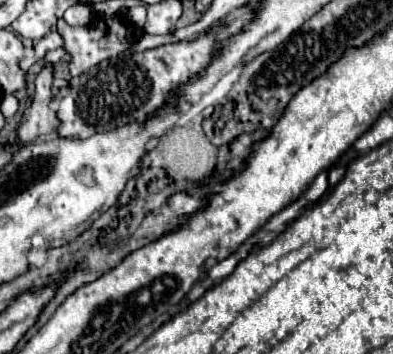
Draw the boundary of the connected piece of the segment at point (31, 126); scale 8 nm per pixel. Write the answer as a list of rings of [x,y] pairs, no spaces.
[[[48,63],[36,75],[36,93],[34,93],[34,103],[30,107],[30,115],[16,129],[16,139],[20,143],[32,141],[40,133],[54,133],[58,119],[56,119],[54,109],[50,107],[52,103],[50,87],[52,87],[52,65]]]

